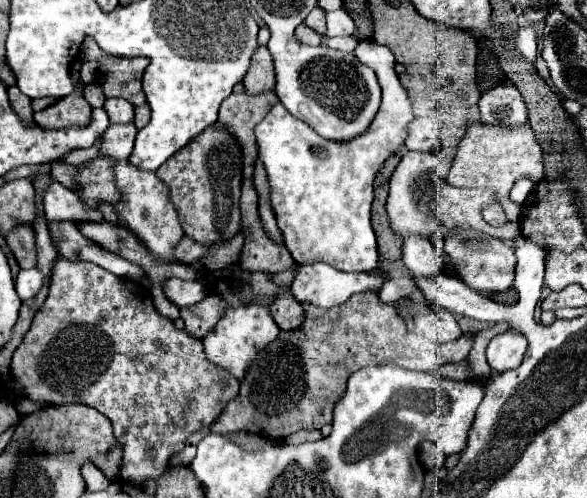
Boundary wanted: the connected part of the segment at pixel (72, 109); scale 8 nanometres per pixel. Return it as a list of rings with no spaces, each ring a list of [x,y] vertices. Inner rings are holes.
[[[76,76],[78,90],[70,96],[58,100],[58,104],[46,108],[44,112],[34,114],[34,122],[44,130],[64,130],[64,128],[82,128],[90,124],[92,106],[82,94],[82,82]]]

